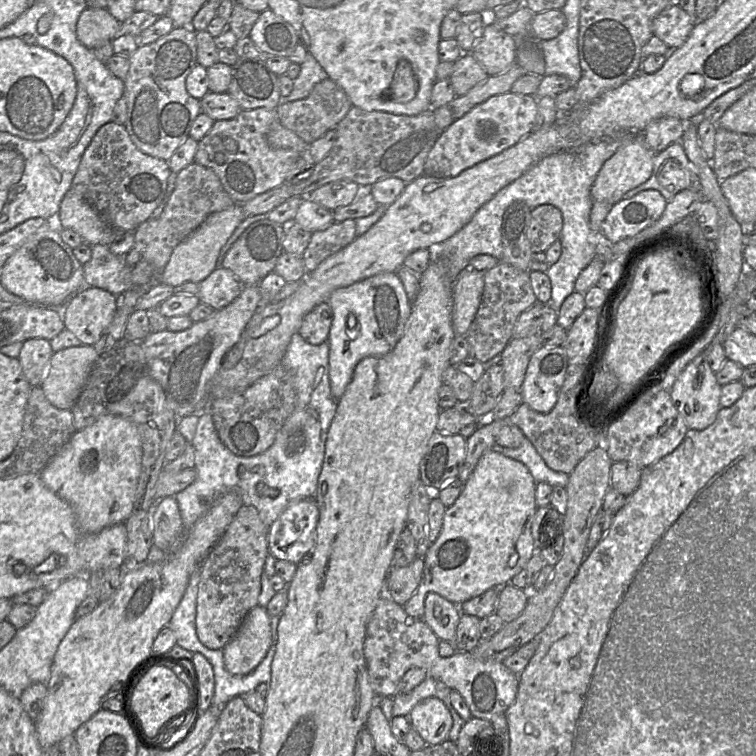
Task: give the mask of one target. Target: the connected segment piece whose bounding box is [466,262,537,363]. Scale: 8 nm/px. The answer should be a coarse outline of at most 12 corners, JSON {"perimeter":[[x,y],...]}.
{"perimeter":[[499,262],[486,271],[466,333],[485,363],[513,338],[536,302],[529,271]]}

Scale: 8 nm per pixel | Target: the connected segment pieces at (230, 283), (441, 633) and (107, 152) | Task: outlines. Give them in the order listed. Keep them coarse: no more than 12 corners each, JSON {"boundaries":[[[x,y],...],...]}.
{"boundaries":[[[223,267],[199,283],[200,302],[220,310],[243,285]],[[427,594],[424,621],[440,640],[454,645],[459,606]],[[110,121],[71,189],[113,227],[135,231],[162,202],[166,161]]]}

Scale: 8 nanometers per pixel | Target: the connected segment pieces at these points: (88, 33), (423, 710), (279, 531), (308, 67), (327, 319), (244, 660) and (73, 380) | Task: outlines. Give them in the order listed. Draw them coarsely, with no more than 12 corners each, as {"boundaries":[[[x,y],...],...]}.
{"boundaries":[[[86,7],[77,39],[92,50],[121,33],[107,8]],[[423,699],[406,717],[426,745],[447,740],[450,710]],[[292,502],[268,529],[269,553],[296,565],[309,561],[319,509]],[[307,52],[293,80],[291,93],[281,103],[307,97],[327,72]],[[322,302],[305,315],[298,333],[306,342],[328,341],[332,308]],[[253,607],[223,648],[225,668],[246,675],[271,646],[270,615]],[[92,345],[53,353],[40,385],[71,410],[98,357]]]}

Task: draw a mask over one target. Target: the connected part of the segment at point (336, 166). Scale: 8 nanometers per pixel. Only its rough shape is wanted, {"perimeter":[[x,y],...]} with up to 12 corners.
{"perimeter":[[352,106],[293,197],[340,180],[362,189],[424,175],[439,131]]}

